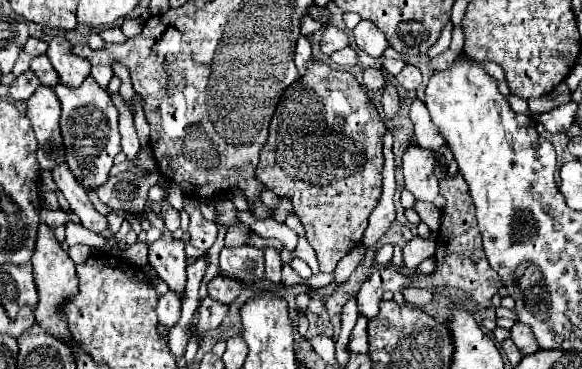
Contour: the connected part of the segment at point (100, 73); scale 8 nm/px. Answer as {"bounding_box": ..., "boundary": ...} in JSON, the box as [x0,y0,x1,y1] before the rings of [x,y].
{"bounding_box":[91,66,113,88],"boundary":[[[93,66],[93,68],[91,68],[91,76],[93,76],[103,88],[107,88],[109,80],[113,78],[113,70],[111,70],[109,66]]]}

